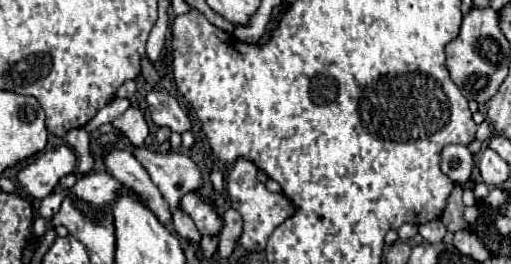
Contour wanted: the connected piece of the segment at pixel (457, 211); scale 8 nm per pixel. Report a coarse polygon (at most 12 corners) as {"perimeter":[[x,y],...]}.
{"perimeter":[[461,185],[449,197],[441,215],[443,225],[449,231],[467,229],[463,217],[465,205],[461,201]]}

